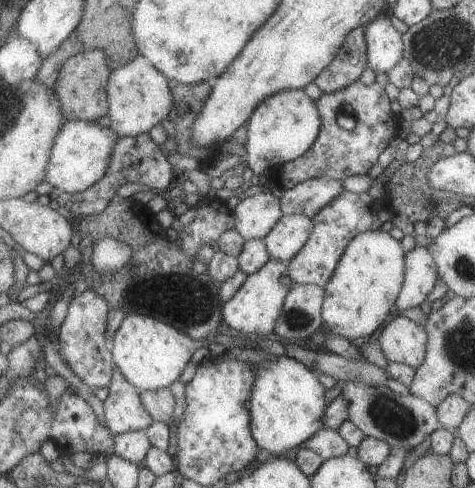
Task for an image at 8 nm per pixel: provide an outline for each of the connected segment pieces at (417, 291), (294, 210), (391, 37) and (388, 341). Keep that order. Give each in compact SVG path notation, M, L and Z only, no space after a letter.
M416 246L405 252L405 259L405 277L396 301L396 311L420 306L438 280L434 256L428 248Z
M330 178L302 181L291 189L285 189L280 196L280 208L284 215L302 214L314 218L344 188L340 180Z
M383 14L365 26L367 67L377 74L390 72L402 58L403 40L390 23L390 15Z
M392 317L392 320L383 326L378 340L389 361L409 364L417 369L426 360L428 334L424 326L408 317Z

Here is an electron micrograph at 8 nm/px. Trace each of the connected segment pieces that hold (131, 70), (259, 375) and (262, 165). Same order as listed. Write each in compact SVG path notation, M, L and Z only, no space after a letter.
M138 55L138 58L134 58L128 64L113 69L110 84L106 87L106 92L109 94L109 127L120 137L149 133L156 124L160 124L170 114L174 106L169 81L142 55Z
M287 355L276 360L264 360L256 366L256 380L250 394L250 430L258 448L268 450L270 454L293 457L308 438L323 428L322 418L326 416L326 389L318 379L319 374L302 362L291 359Z
M296 89L277 92L262 100L246 124L245 160L255 174L262 176L266 168L285 165L308 152L318 138L322 122L316 102L304 89Z

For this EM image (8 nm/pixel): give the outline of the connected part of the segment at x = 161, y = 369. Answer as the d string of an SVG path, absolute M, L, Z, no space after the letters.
M128 314L124 317L110 345L114 366L120 368L126 380L129 380L140 393L146 389L169 388L173 382L179 380L197 348L198 342L182 330L140 314Z

